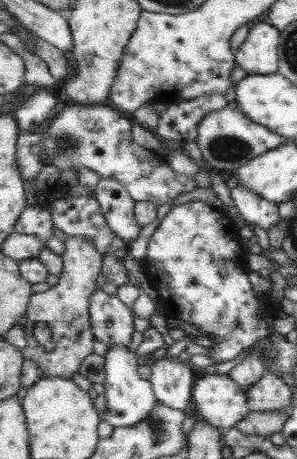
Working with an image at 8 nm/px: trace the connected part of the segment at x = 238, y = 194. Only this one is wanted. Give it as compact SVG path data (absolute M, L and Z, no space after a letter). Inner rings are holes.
M234 178L230 182L230 194L244 221L257 225L263 231L269 231L277 223L281 223L277 204L259 198L259 195L249 191L247 187L241 187Z

